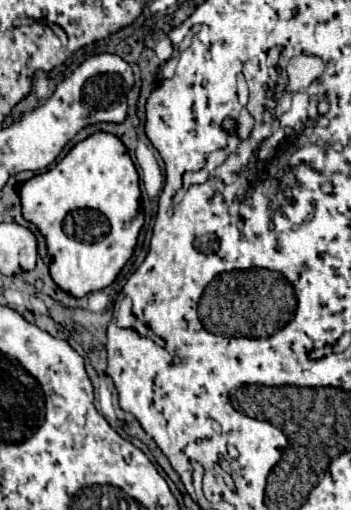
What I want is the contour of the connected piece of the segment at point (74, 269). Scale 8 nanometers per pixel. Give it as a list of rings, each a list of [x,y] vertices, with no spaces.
[[[96,132],[78,142],[48,172],[24,182],[20,188],[20,198],[24,218],[34,222],[48,242],[48,254],[52,258],[50,276],[64,292],[70,292],[76,298],[102,290],[116,280],[124,264],[132,258],[138,234],[144,226],[144,212],[140,206],[140,178],[136,166],[122,140],[106,132]]]

